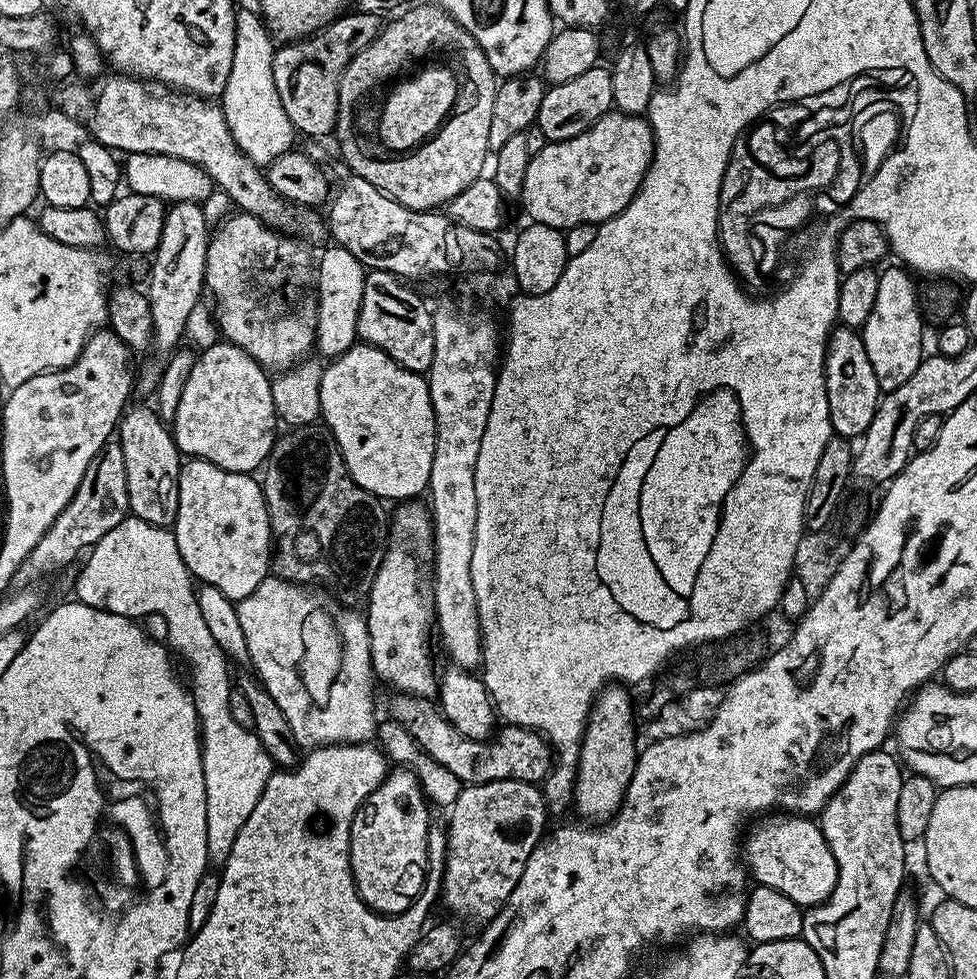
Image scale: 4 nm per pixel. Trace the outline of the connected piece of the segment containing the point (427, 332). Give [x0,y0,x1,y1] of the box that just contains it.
[356,271,434,374]

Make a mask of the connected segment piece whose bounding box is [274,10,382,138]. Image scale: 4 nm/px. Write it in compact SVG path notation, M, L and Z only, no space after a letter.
M349 11L341 14L321 28L319 32L302 40L285 43L277 47L274 56L274 86L278 90L278 98L282 98L282 110L286 110L286 118L290 118L293 129L304 136L321 138L331 136L336 131L336 111L338 110L338 90L340 79L346 66L358 55L360 51L380 33L382 27L381 17L374 12Z

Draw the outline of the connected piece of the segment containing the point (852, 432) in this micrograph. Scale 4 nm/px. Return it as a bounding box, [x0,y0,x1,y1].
[824,327,882,438]

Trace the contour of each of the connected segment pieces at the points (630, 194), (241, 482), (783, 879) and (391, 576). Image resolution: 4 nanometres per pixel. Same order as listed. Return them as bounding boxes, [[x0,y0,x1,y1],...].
[[519,110,655,230],[174,458,272,602],[742,814,838,910],[366,502,438,698]]

